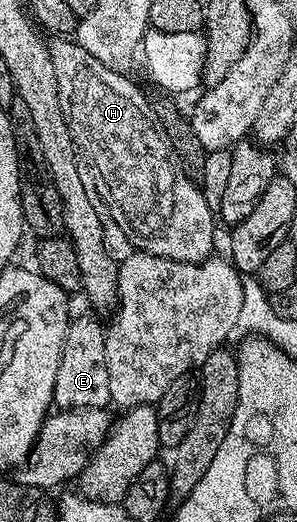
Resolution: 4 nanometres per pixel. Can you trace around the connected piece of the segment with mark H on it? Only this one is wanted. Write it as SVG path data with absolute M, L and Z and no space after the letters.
M55 37L50 40L49 46L53 70L57 73L57 93L61 97L61 109L67 118L69 133L82 158L95 172L95 194L107 206L113 221L121 225L132 248L185 263L200 263L210 259L216 250L216 216L205 201L202 190L192 186L179 170L165 128L156 121L151 111L151 99L143 96L142 89L133 80L127 79L129 77L126 74L107 68L76 41Z

